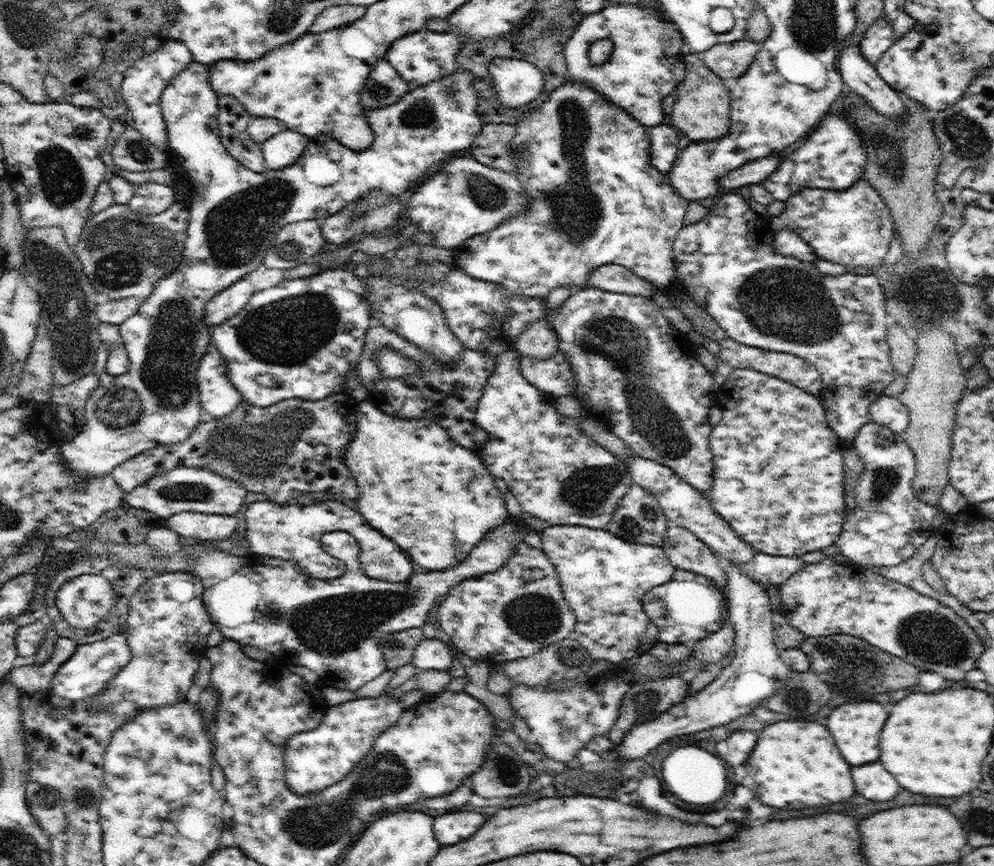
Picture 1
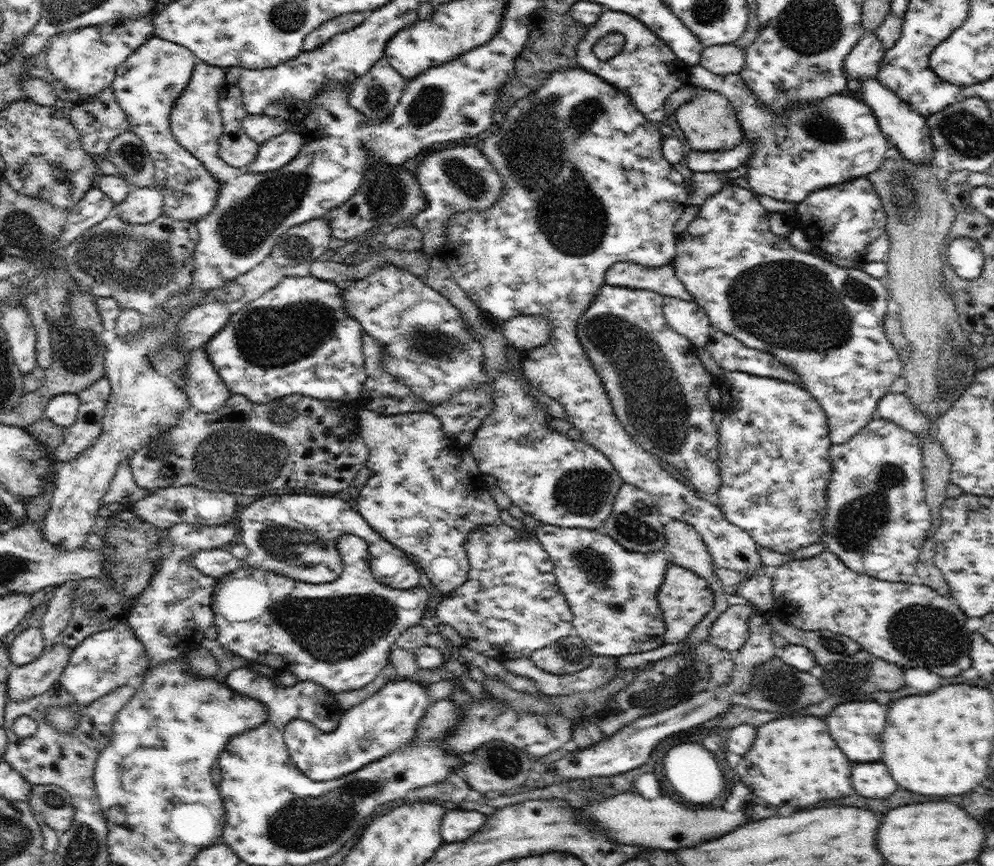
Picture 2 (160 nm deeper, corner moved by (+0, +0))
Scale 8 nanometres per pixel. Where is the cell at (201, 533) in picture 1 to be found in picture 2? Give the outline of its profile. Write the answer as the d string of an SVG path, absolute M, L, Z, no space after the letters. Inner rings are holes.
M232 521L210 526L181 522L169 528L172 552L159 564L156 575L150 579L149 587L127 615L127 623L146 647L149 670L178 659L187 661L186 648L200 646L204 633L214 625L212 595L217 588L216 579L198 572L189 560L197 550L218 549L223 544L233 543L237 529Z

